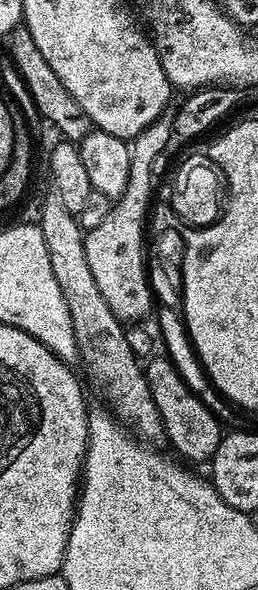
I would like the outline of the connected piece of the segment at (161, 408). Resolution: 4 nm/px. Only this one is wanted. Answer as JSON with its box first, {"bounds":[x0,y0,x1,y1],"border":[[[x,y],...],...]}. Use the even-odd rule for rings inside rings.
{"bounds":[144,355,224,463],"border":[[[160,355],[149,365],[147,363],[144,375],[148,381],[150,395],[153,396],[154,406],[157,407],[161,417],[167,441],[169,439],[183,460],[188,459],[196,463],[209,462],[216,453],[224,434],[220,419],[205,406],[198,396],[191,392],[167,356]]]}

